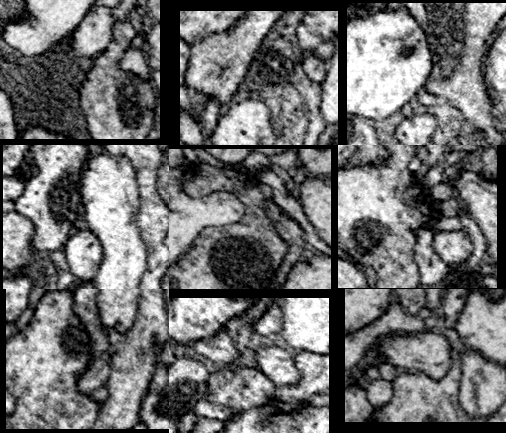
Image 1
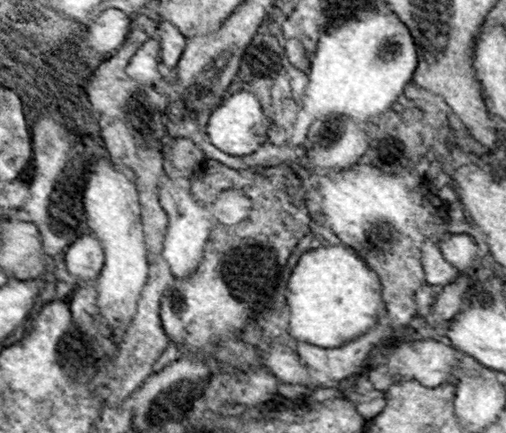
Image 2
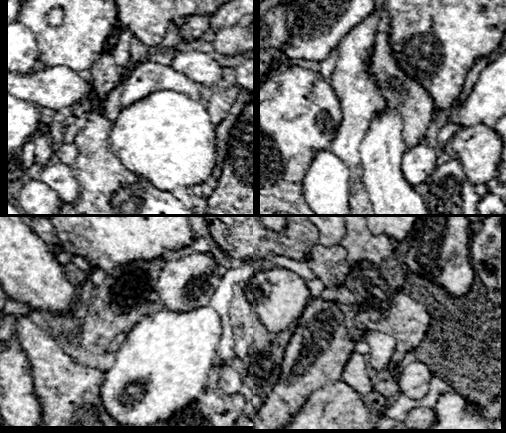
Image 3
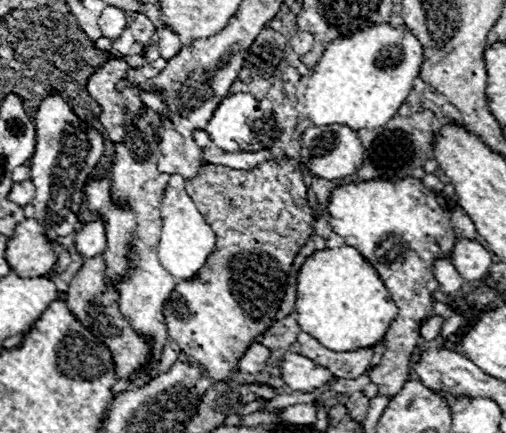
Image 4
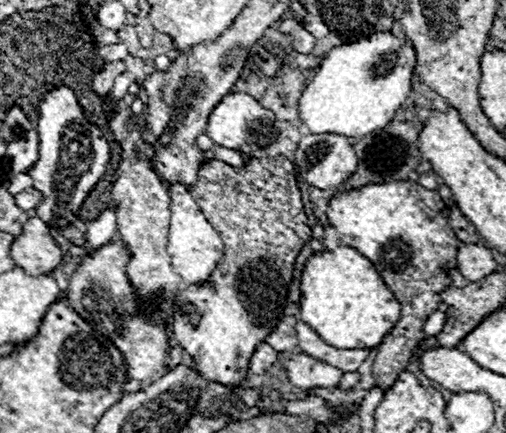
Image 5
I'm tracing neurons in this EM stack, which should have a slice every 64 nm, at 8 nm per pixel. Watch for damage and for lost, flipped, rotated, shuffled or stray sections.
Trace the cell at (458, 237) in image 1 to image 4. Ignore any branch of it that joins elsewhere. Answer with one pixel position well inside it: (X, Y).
(473, 262)

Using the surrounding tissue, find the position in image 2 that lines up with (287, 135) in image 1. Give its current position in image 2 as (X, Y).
(280, 121)

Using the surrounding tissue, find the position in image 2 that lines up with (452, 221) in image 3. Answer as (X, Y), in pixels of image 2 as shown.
(47, 184)

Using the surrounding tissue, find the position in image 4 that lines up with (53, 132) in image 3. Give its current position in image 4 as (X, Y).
(443, 321)

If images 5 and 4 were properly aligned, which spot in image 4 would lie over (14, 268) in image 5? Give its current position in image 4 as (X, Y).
(14, 270)

